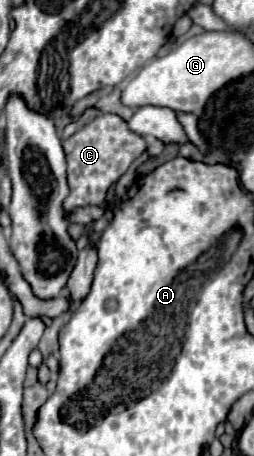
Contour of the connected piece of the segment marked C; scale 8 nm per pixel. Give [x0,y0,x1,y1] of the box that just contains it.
[64,114,146,214]

